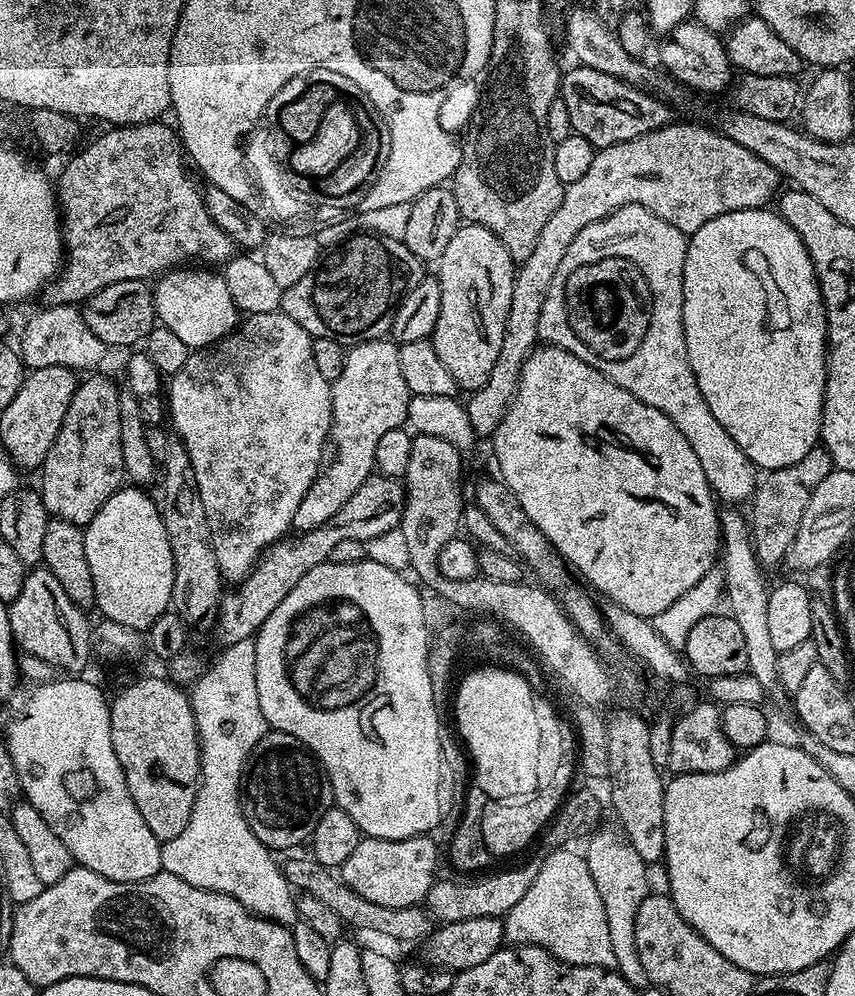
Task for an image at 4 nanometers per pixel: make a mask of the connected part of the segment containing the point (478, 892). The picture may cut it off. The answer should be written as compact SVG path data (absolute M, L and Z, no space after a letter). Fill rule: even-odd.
M528 864L525 868L508 868L505 872L493 871L479 878L456 878L460 880L437 879L426 897L426 911L433 921L440 924L466 922L466 918L505 917L508 911L530 890L536 877L537 865ZM492 875L493 876L488 876ZM468 880L468 881L464 881Z

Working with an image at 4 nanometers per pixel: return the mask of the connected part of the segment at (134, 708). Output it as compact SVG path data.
M144 676L124 688L110 700L110 742L114 742L114 754L122 766L122 774L126 774L126 786L130 790L130 798L134 798L134 806L138 806L138 814L142 814L146 826L150 826L150 834L154 834L161 842L170 838L178 838L182 830L186 830L186 822L190 822L190 810L194 810L194 798L200 785L200 735L196 729L196 719L189 693L181 685L173 684L171 679L160 676Z

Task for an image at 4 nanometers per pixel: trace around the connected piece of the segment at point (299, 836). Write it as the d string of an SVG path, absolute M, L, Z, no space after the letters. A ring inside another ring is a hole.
M269 730L254 746L250 758L244 763L244 773L240 779L240 801L246 814L246 822L250 822L250 830L267 848L296 848L311 837L314 826L318 826L318 818L328 808L333 807L332 783L323 775L321 769L313 763L314 757L298 738L285 732Z

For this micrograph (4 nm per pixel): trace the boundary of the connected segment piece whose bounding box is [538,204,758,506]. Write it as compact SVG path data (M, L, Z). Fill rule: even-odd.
M637 204L614 210L606 218L586 226L586 230L570 242L558 265L558 274L554 274L554 282L550 282L546 302L542 302L538 334L545 345L582 358L582 362L609 376L622 390L630 390L630 394L646 402L646 406L662 410L662 414L686 434L686 442L694 446L694 454L698 454L698 462L702 462L702 470L706 470L713 493L725 505L736 506L739 500L747 501L756 491L758 469L742 454L742 446L722 430L718 418L710 414L710 406L706 406L706 398L702 398L702 390L698 390L694 370L690 370L682 322L687 249L688 236L658 218L658 214L650 214L650 210Z

